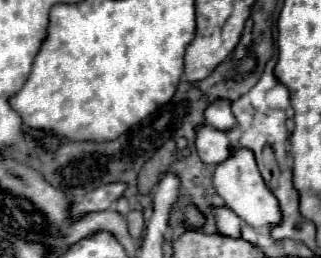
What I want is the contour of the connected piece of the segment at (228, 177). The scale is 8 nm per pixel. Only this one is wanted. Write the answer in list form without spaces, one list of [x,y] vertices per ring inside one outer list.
[[[231,147],[231,155],[223,163],[217,163],[213,167],[213,185],[217,193],[225,199],[227,207],[233,209],[245,223],[249,223],[257,231],[267,233],[271,225],[275,225],[281,219],[279,203],[273,197],[273,193],[267,189],[255,165],[255,157],[247,147]]]

